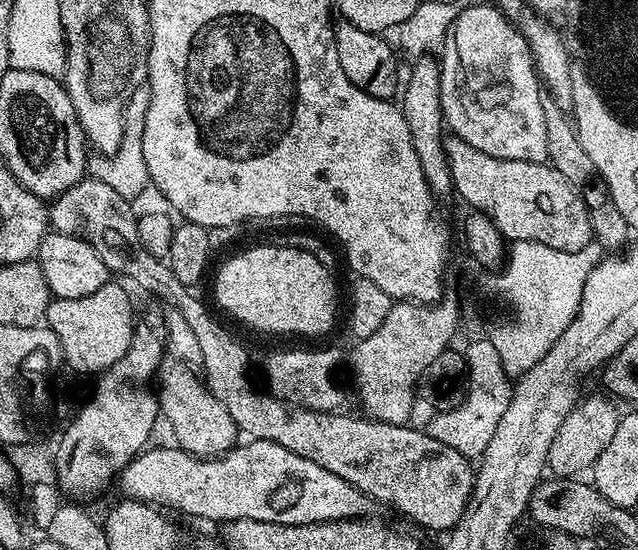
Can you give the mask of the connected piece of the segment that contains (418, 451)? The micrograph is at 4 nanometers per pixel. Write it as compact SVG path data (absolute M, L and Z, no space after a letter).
M84 178L78 180L73 186L69 186L69 190L65 190L60 196L54 197L49 204L49 224L52 229L61 234L67 234L73 238L79 238L85 242L89 242L89 246L93 246L93 250L97 250L97 254L101 258L101 262L105 262L105 266L116 277L122 278L124 281L132 280L139 288L144 288L147 292L152 292L155 296L160 296L164 300L164 305L170 306L174 311L181 314L181 318L185 318L185 323L193 329L193 334L197 337L197 346L201 346L201 354L203 355L201 361L201 376L207 385L207 389L213 394L213 398L217 398L217 402L221 402L229 412L229 416L233 418L236 429L246 437L256 440L267 440L277 442L279 446L285 447L287 450L291 450L295 454L300 454L303 458L309 458L310 461L316 462L317 466L325 466L325 470L329 470L333 474L337 474L337 478L343 478L345 482L349 482L349 486L353 486L357 490L361 490L372 501L380 500L383 504L388 504L391 508L396 508L403 516L408 516L411 520L416 520L423 528L432 528L435 532L440 534L446 533L448 530L454 528L456 522L461 518L461 514L465 510L465 506L469 502L471 497L471 491L475 489L475 473L476 469L473 467L472 461L468 457L462 456L457 450L453 450L453 446L445 446L441 442L437 442L437 438L433 438L430 431L423 430L418 432L417 429L411 428L407 424L390 424L383 420L370 419L366 415L358 414L359 416L347 416L348 414L340 414L338 412L321 412L313 411L311 408L297 408L294 405L288 405L262 387L255 388L255 384L251 381L251 376L247 373L247 352L241 345L235 341L235 336L222 324L221 321L215 320L215 316L194 296L194 291L189 290L188 285L183 284L171 273L170 267L160 257L149 254L145 250L145 246L141 246L141 234L137 234L137 222L139 216L137 212L134 212L132 201L125 199L121 194L117 194L117 190L113 190L113 186L105 186L105 182L96 180L94 178Z

